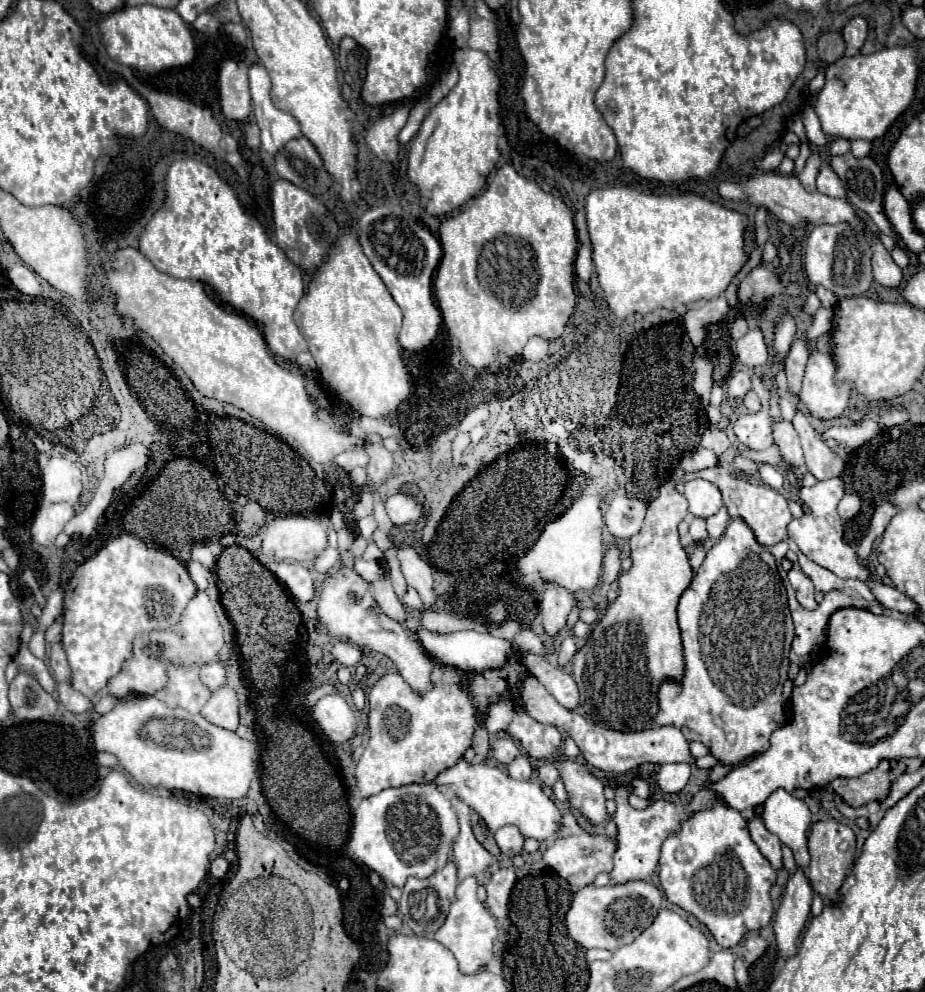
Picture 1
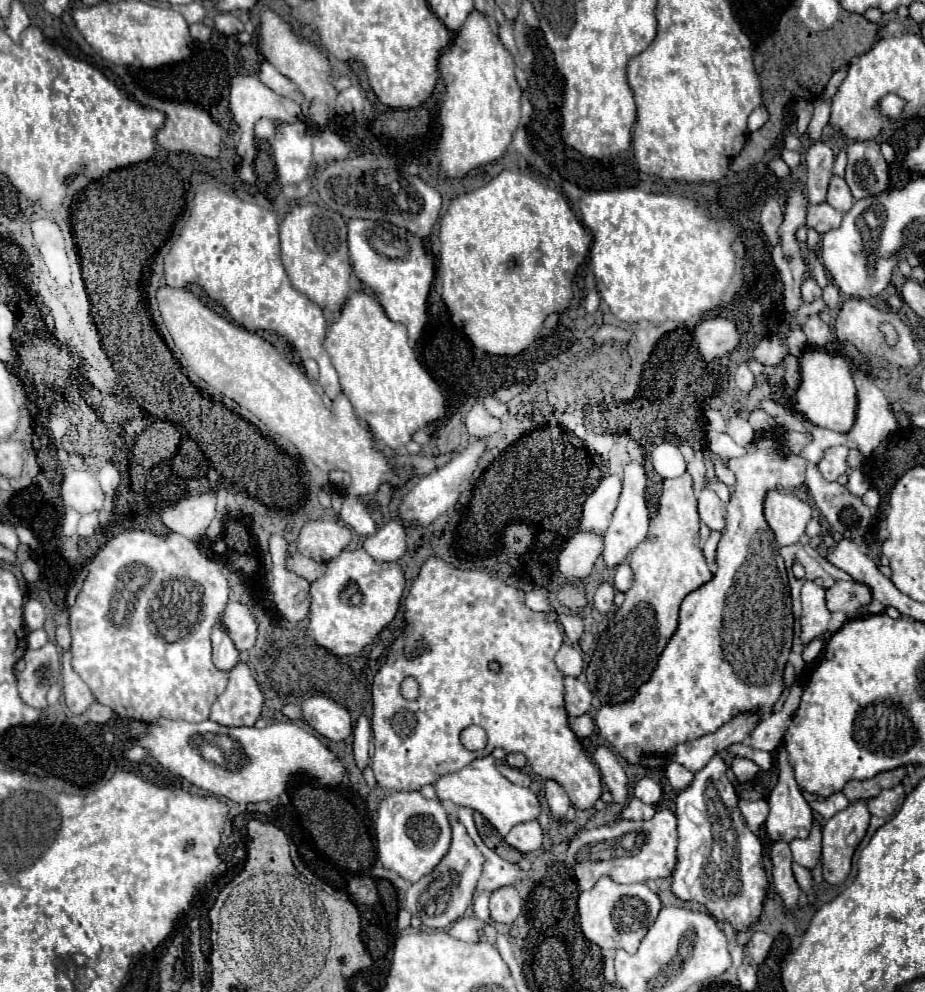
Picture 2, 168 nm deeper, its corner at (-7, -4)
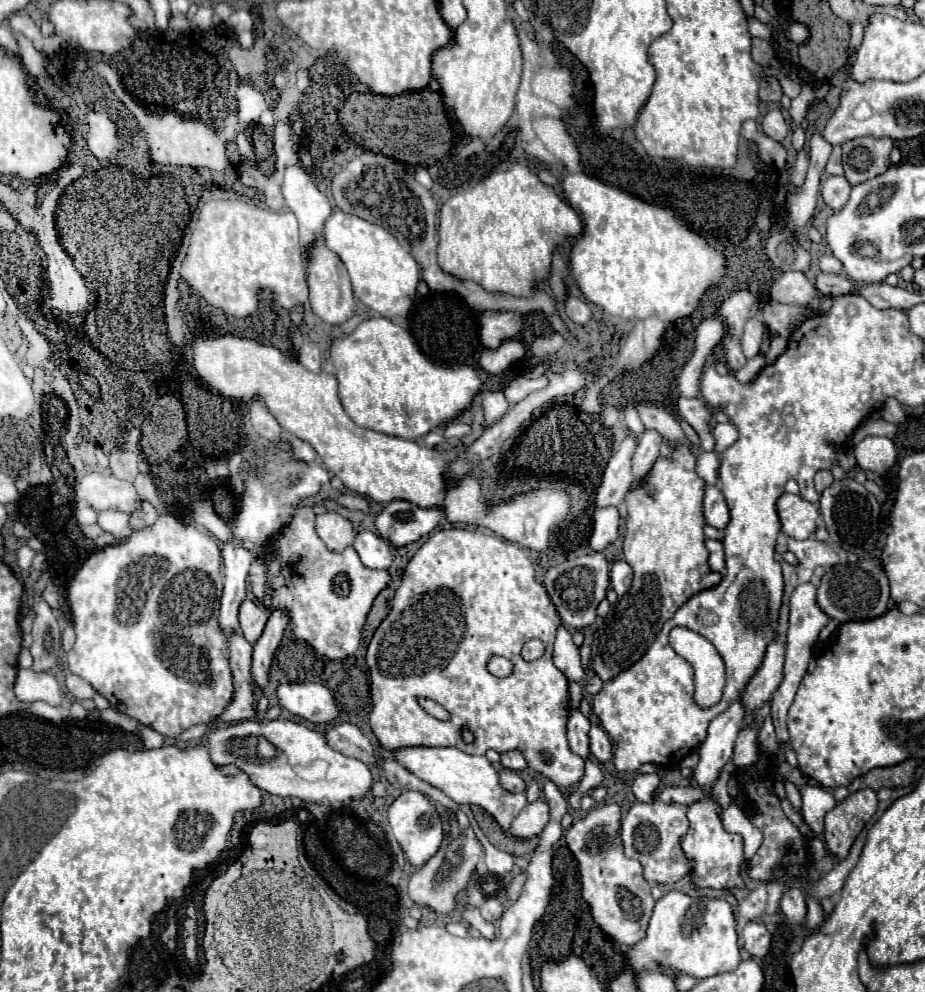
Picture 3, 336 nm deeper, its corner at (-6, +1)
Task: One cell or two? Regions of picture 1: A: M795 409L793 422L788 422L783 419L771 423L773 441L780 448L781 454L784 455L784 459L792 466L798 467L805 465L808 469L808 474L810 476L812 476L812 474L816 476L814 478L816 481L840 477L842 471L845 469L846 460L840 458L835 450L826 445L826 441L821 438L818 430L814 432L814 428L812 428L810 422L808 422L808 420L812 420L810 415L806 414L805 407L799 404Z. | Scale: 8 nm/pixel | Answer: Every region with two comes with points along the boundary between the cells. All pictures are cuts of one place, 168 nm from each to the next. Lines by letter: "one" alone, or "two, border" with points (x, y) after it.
A: two, border (791, 422), (799, 437), (805, 464)

